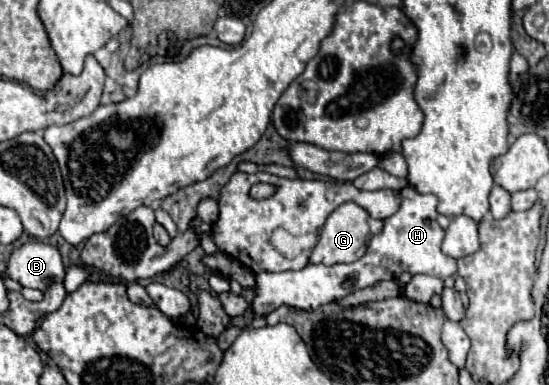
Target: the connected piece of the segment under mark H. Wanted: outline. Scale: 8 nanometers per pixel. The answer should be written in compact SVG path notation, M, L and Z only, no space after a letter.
M404 187L400 191L402 203L400 209L384 221L384 231L380 235L374 235L368 251L364 257L360 257L354 263L336 263L336 265L306 265L298 271L280 271L280 273L256 273L256 287L254 287L254 299L252 299L252 311L258 317L268 315L270 311L278 309L280 305L314 311L320 305L332 303L342 299L344 295L372 287L374 283L382 279L396 279L402 271L408 271L410 275L426 273L434 275L438 279L446 279L450 275L456 275L456 259L444 255L440 251L444 229L436 223L436 197L418 193L412 187Z

